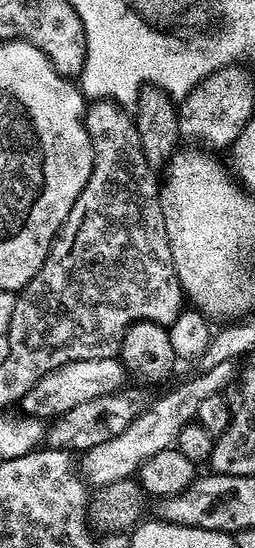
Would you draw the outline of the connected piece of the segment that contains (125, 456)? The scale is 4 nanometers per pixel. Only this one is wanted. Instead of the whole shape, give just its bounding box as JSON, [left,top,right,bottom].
[78,360,238,486]

